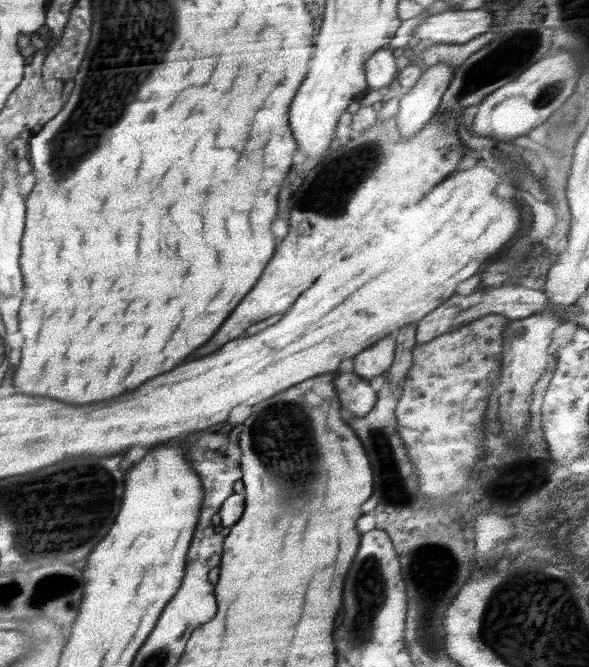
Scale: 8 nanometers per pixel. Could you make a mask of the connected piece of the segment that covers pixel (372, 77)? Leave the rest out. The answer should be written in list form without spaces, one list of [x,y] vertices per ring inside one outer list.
[[[390,47],[376,50],[365,62],[367,90],[386,91],[391,82],[398,76],[398,68],[394,61],[397,52]]]

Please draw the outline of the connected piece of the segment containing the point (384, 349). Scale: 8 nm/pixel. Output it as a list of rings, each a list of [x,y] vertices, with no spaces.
[[[394,334],[380,339],[350,359],[351,370],[366,380],[370,380],[374,376],[382,376],[394,361],[395,346]]]

